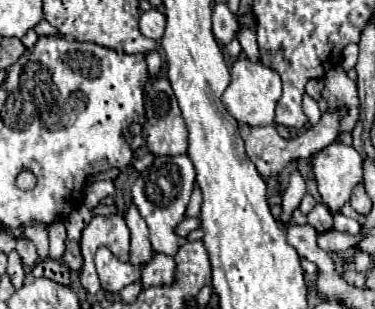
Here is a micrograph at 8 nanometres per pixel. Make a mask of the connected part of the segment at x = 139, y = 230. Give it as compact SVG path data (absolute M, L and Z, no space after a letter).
M128 203L128 213L126 213L126 223L132 231L132 247L130 247L130 263L132 265L146 265L150 257L154 255L154 249L148 239L148 227L146 221L140 217L138 209L134 203Z

